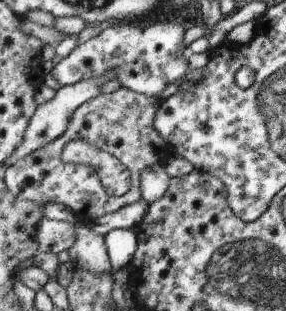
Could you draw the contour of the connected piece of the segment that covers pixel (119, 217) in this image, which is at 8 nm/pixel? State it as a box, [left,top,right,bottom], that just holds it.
[83,197,148,236]

